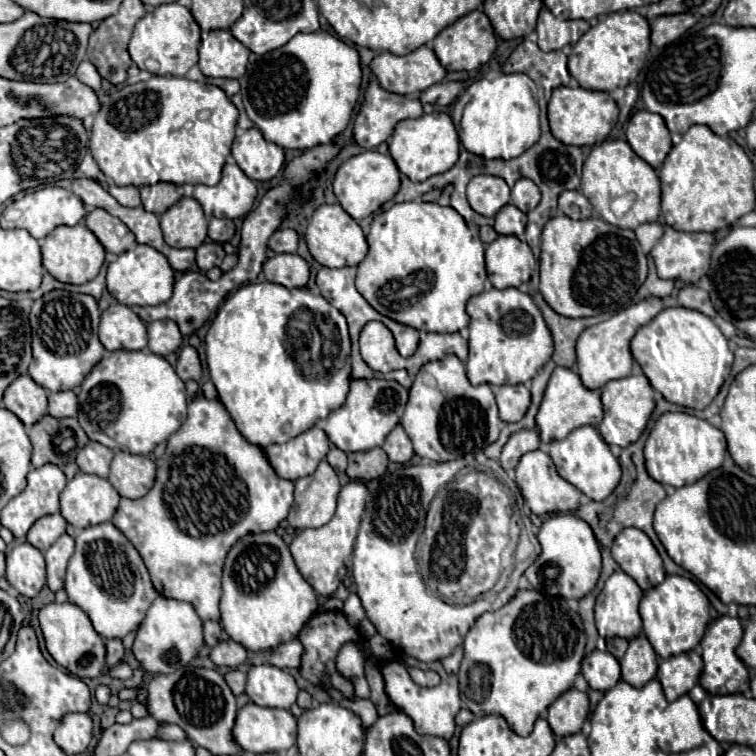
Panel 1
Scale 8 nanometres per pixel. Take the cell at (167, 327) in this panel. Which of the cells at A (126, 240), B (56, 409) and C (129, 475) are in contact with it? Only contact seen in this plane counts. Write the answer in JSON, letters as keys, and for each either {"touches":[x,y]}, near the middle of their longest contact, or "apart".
{"A":"apart","B":"apart","C":"apart"}

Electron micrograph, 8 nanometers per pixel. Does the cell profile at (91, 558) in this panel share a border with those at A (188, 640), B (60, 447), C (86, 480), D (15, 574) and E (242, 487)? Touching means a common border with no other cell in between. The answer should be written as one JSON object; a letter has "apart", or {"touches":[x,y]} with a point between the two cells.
{"A":{"touches":[146,612]},"B":"apart","C":{"touches":[94,525]},"D":"apart","E":{"touches":[138,554]}}

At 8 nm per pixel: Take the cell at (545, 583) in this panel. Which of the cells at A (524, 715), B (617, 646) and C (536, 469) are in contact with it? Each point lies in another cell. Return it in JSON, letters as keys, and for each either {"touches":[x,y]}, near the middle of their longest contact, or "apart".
{"A":{"touches":[547,595]},"B":"apart","C":{"touches":[562,512]}}

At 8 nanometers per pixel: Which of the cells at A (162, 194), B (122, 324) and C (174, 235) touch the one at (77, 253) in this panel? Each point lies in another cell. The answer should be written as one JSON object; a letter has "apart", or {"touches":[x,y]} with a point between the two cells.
{"A":"apart","B":"apart","C":"apart"}

